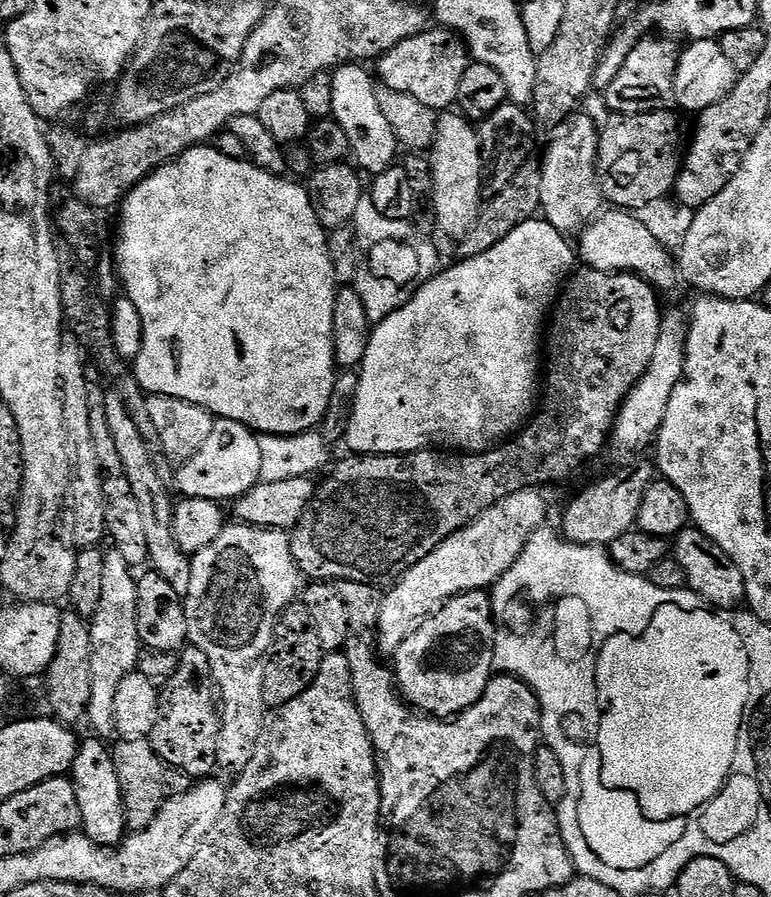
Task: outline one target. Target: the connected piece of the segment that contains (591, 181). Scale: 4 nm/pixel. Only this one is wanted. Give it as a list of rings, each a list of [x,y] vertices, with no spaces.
[[[573,115],[567,121],[565,132],[545,150],[544,161],[538,164],[542,182],[540,212],[550,226],[565,234],[575,233],[591,224],[602,205],[600,190],[596,186],[598,124],[590,117],[580,115]]]

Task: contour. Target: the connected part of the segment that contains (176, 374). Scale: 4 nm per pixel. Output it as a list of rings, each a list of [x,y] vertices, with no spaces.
[[[197,146],[187,148],[182,155],[176,157],[175,160],[169,160],[160,168],[156,168],[146,179],[133,188],[127,196],[124,197],[119,205],[120,212],[120,233],[116,236],[116,256],[114,255],[114,263],[118,273],[118,279],[122,285],[122,292],[127,303],[132,304],[136,308],[141,318],[142,342],[140,353],[136,355],[134,361],[134,377],[140,384],[141,390],[145,394],[154,396],[169,396],[170,398],[178,398],[186,402],[194,402],[198,406],[202,406],[207,412],[211,412],[213,417],[222,420],[233,420],[242,426],[252,429],[257,434],[266,436],[290,436],[302,435],[304,432],[310,432],[319,429],[320,422],[326,412],[326,406],[330,404],[330,394],[334,390],[334,382],[336,381],[337,366],[336,355],[332,349],[332,323],[334,322],[334,298],[336,297],[338,288],[332,279],[332,267],[330,266],[330,258],[328,257],[328,238],[325,229],[320,227],[316,221],[316,215],[312,209],[312,200],[308,196],[307,187],[291,184],[288,178],[284,176],[271,176],[269,172],[263,172],[261,168],[257,168],[255,164],[247,159],[236,159],[227,157],[219,152],[213,146]]]

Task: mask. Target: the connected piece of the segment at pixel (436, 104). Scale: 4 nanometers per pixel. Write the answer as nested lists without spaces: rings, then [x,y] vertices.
[[[432,26],[417,36],[398,42],[398,46],[375,61],[374,67],[375,75],[383,87],[398,90],[398,94],[408,94],[427,108],[448,110],[456,103],[458,82],[462,80],[469,63],[470,57],[463,43],[447,28]]]

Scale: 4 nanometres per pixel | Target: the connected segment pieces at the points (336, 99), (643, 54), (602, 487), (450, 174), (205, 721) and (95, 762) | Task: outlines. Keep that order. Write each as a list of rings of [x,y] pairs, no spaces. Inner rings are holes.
[[[341,64],[330,76],[330,99],[332,101],[331,119],[342,126],[342,134],[346,134],[351,159],[361,173],[369,177],[382,174],[387,168],[393,167],[396,161],[398,141],[394,130],[386,117],[380,113],[376,90],[377,81],[370,75],[364,66]],[[356,159],[356,160],[355,160]],[[368,172],[368,173],[367,173]]]
[[[672,38],[640,39],[626,54],[626,60],[618,70],[614,82],[603,89],[602,96],[608,103],[609,113],[621,116],[663,112],[673,103],[674,78],[680,61],[681,49],[676,48],[677,41]]]
[[[636,458],[633,464],[604,476],[593,488],[580,492],[568,504],[564,512],[564,529],[562,535],[572,544],[594,544],[607,546],[614,538],[622,538],[622,534],[636,528],[638,506],[642,506],[642,498],[652,481],[657,479],[658,472],[653,461]]]
[[[444,114],[437,119],[436,137],[430,149],[432,190],[431,211],[436,213],[436,226],[441,233],[459,238],[476,225],[482,203],[480,171],[480,137],[477,129],[459,114]]]
[[[191,646],[185,647],[183,651],[179,653],[178,659],[180,659],[180,661],[177,662],[176,669],[172,672],[172,677],[165,682],[164,688],[162,684],[162,687],[159,689],[160,705],[158,706],[158,714],[156,715],[156,725],[152,728],[150,733],[150,743],[152,745],[152,749],[154,749],[154,751],[171,766],[171,768],[176,769],[178,772],[183,772],[184,775],[189,778],[208,778],[215,773],[212,771],[217,771],[218,768],[216,763],[216,736],[220,733],[220,725],[218,723],[217,713],[214,711],[213,701],[212,704],[208,701],[209,685],[206,683],[210,676],[208,671],[208,659],[206,658],[206,654],[202,654],[202,650],[198,650]]]
[[[91,739],[85,744],[83,741],[77,747],[76,757],[70,769],[70,779],[80,811],[80,828],[83,835],[94,841],[95,844],[115,846],[126,835],[122,790],[118,786],[118,770],[114,770],[109,745],[103,739]]]

